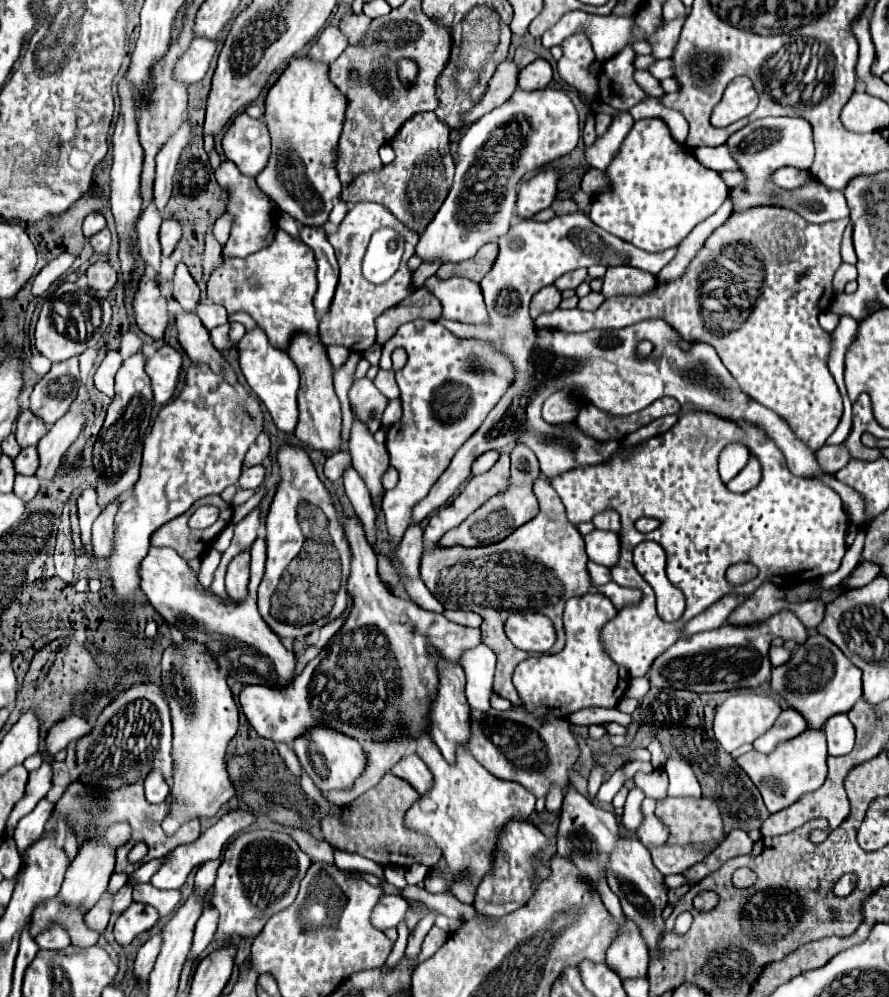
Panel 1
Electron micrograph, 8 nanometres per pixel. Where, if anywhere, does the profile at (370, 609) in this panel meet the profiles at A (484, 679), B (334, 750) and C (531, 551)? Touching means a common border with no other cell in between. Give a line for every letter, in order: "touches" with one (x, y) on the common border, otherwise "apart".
A: touches (467, 649)
B: touches (328, 727)
C: touches (481, 635)

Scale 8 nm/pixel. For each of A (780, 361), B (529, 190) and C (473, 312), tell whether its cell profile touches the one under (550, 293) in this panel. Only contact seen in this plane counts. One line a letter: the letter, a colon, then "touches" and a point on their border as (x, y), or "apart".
A: touches (546, 312)
B: apart
C: apart

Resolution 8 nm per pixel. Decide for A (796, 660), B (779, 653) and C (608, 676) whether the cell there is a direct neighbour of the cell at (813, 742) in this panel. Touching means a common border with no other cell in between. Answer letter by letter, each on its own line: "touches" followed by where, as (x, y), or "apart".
A: touches (814, 727)
B: apart
C: apart

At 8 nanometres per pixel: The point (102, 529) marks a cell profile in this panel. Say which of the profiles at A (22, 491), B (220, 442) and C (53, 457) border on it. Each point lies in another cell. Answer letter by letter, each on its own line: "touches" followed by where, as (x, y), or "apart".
A: apart
B: touches (113, 533)
C: apart

